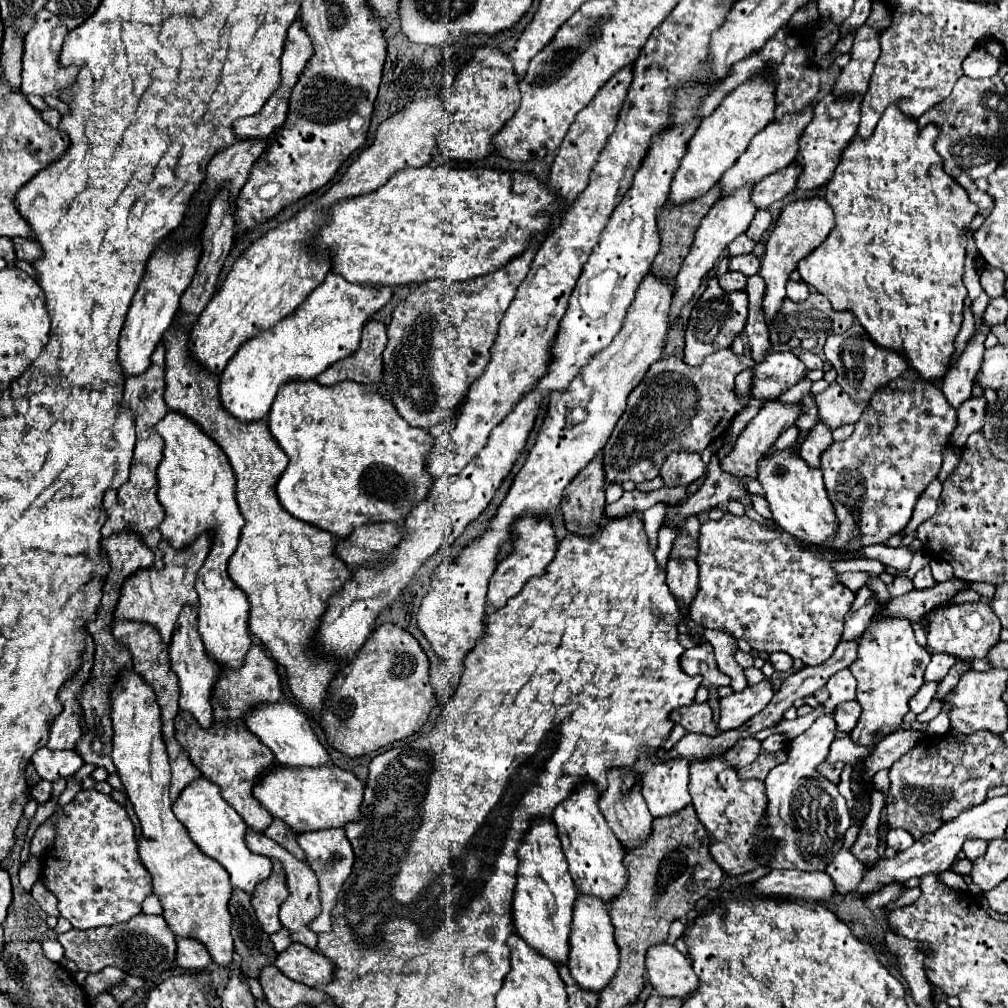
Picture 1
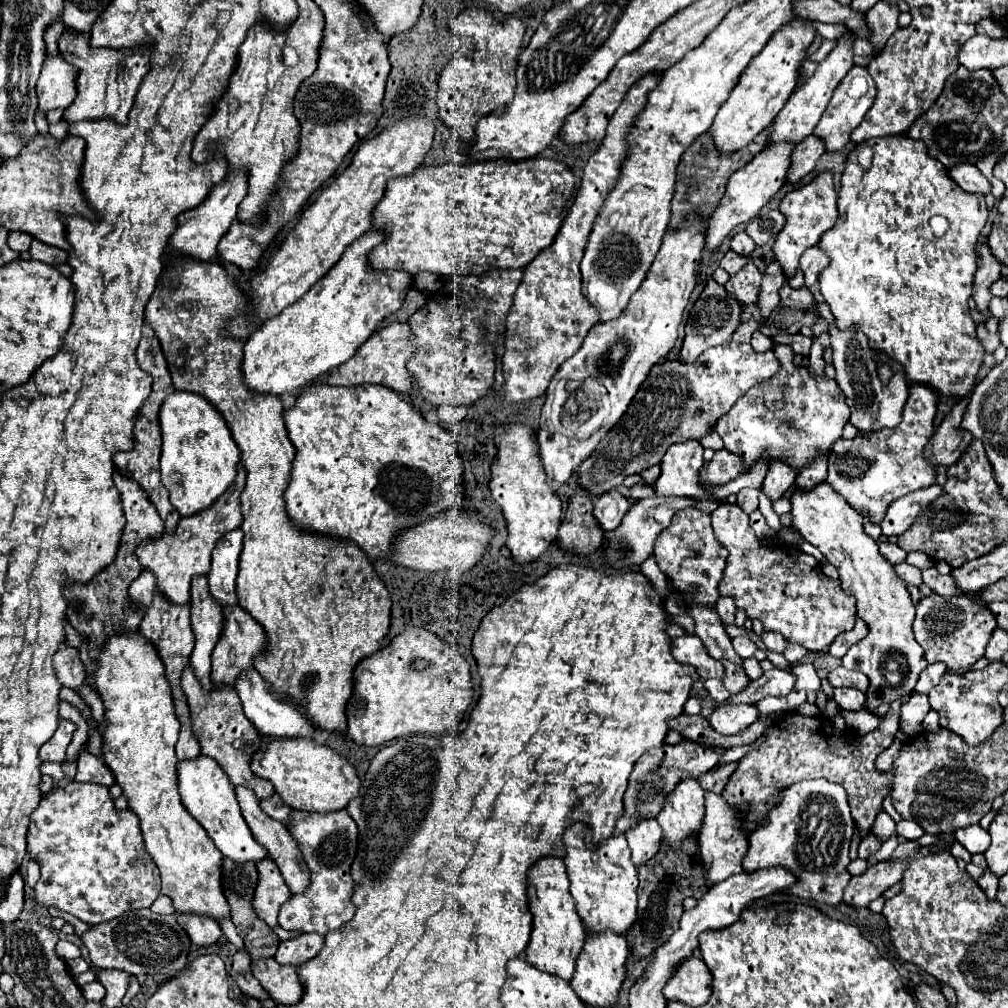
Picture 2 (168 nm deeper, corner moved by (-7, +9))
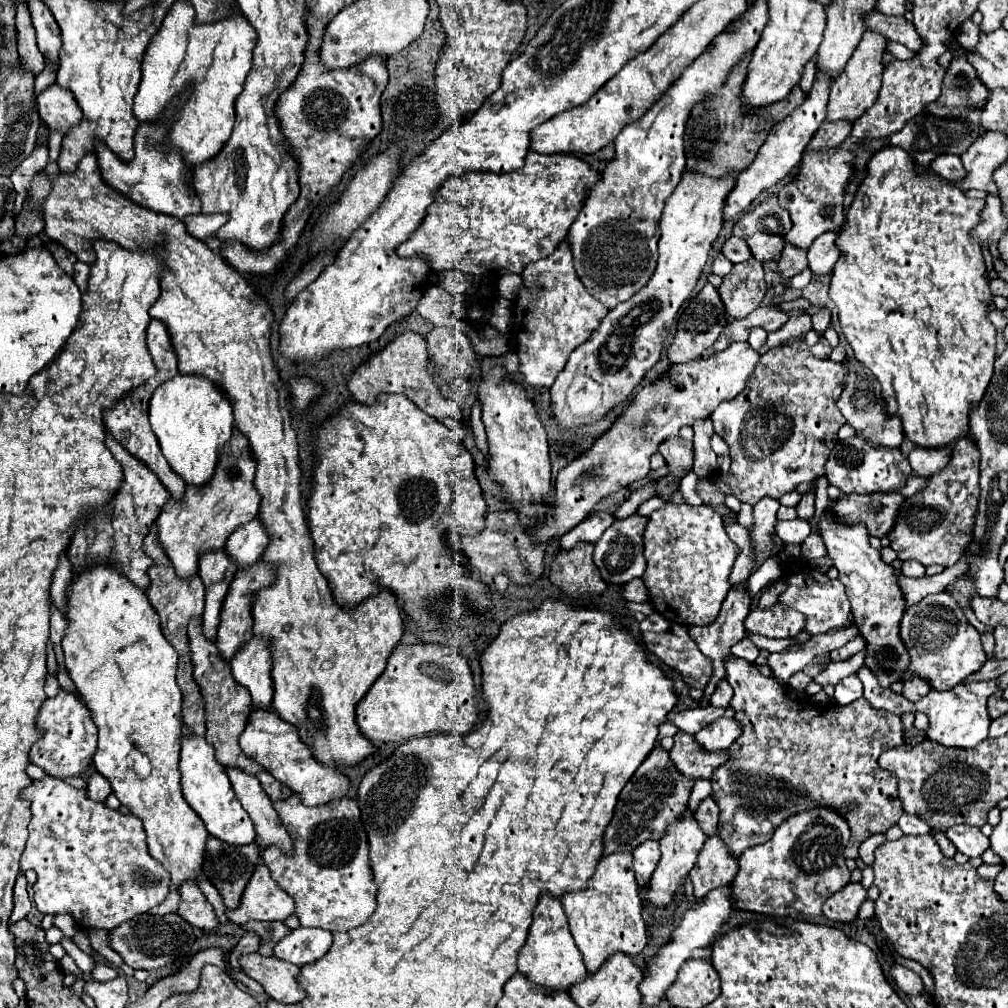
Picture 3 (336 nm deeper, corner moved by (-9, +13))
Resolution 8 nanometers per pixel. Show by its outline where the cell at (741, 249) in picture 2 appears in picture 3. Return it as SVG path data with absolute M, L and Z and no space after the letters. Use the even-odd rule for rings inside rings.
M731 236L727 238L727 242L723 244L723 254L733 262L745 262L747 258L751 258L751 250L747 246L747 242L743 242L743 238L737 238L737 236Z

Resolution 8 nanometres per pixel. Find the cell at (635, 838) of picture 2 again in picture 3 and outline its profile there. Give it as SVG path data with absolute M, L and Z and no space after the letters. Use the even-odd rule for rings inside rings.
M647 840L647 842L639 844L633 850L635 878L637 878L637 884L639 886L643 886L651 878L655 866L659 862L659 858L661 858L661 850L659 850L659 842L657 840Z

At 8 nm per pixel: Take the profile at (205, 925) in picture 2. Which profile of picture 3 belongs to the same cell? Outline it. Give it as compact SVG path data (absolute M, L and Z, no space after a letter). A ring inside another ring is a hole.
M183 884L179 888L179 894L181 894L181 902L179 902L177 914L183 920L187 920L193 928L213 930L219 924L219 920L213 912L213 906L207 902L207 898L199 890L199 886Z

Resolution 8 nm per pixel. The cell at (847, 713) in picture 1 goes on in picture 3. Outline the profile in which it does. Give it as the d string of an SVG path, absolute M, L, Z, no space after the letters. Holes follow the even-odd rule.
M855 674L843 678L835 686L835 702L841 704L841 706L847 706L847 704L859 700L861 696L863 696L863 686L861 686L861 682L859 682L859 678Z

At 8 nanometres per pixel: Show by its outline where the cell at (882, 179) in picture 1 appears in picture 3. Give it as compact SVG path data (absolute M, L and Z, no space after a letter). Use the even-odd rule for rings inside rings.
M883 146L873 154L873 158L867 164L867 174L863 182L859 184L859 190L853 198L853 204L845 212L845 224L837 232L837 248L841 250L841 258L837 260L831 282L829 282L829 298L839 308L839 324L841 330L851 344L855 358L871 368L875 378L879 380L883 388L883 398L887 402L887 412L893 416L899 416L903 420L905 436L913 440L917 446L923 448L939 448L953 444L959 440L959 436L967 434L967 422L969 422L969 406L971 402L977 402L981 394L985 392L991 376L993 376L993 362L995 362L995 326L987 320L987 304L991 300L989 284L983 278L985 274L985 262L981 254L979 242L971 240L969 230L977 226L979 214L985 208L985 198L969 198L965 190L951 184L949 180L939 178L933 170L925 168L919 170L913 156L897 146Z

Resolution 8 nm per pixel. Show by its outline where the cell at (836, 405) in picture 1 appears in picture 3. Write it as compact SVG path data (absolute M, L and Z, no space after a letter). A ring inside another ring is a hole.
M803 340L765 352L747 390L711 414L715 432L731 450L729 476L717 474L713 484L755 506L763 496L781 498L797 484L823 476L825 462L837 442L837 430L845 424L837 408L843 382L843 364L817 360Z

